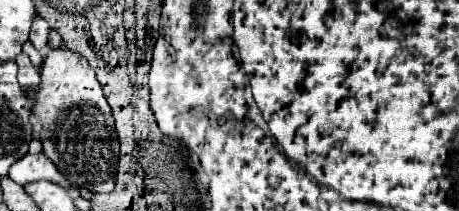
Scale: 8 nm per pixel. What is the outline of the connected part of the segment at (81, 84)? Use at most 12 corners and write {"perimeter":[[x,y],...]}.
{"perimeter":[[47,53],[33,115],[71,185],[115,187],[119,139],[93,67]]}

